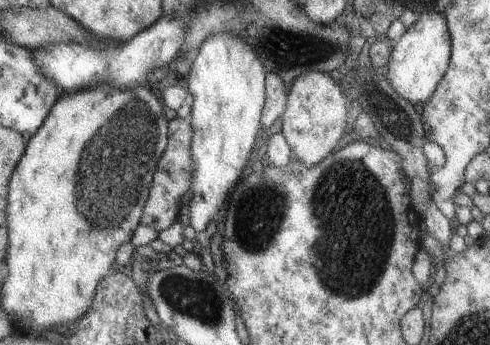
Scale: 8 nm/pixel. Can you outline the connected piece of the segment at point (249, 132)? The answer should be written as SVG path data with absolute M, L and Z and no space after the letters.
M217 32L207 36L205 41L202 41L199 47L197 47L196 54L192 57L191 66L188 71L187 80L187 92L193 99L191 104L190 115L187 119L191 126L192 136L191 136L191 161L193 166L191 167L191 185L189 190L192 192L192 199L189 200L189 225L198 232L199 230L204 230L206 224L210 218L219 219L224 210L224 206L227 202L227 197L232 190L233 186L240 180L240 173L242 168L244 168L244 162L249 158L251 154L251 149L254 144L254 136L256 136L256 131L261 128L261 110L265 101L265 73L263 62L260 62L259 58L256 58L255 50L246 42L242 42L237 36L232 36L227 32Z

